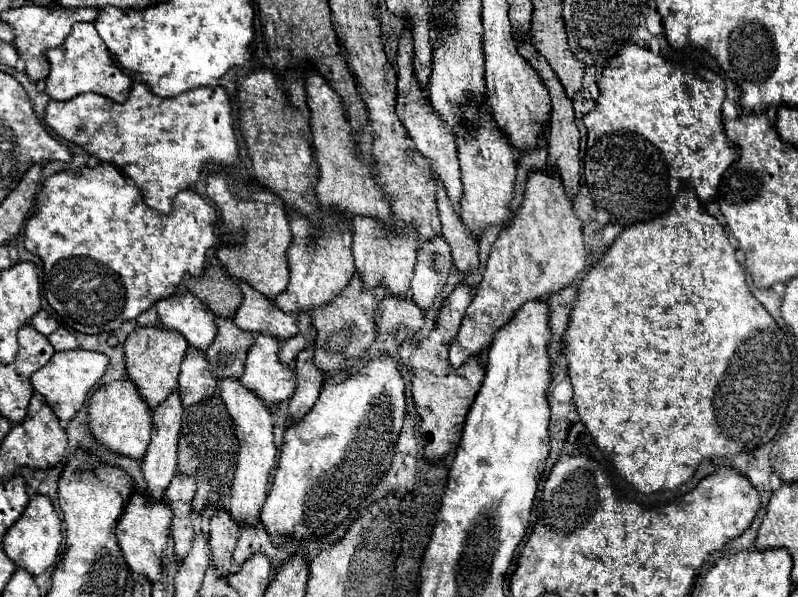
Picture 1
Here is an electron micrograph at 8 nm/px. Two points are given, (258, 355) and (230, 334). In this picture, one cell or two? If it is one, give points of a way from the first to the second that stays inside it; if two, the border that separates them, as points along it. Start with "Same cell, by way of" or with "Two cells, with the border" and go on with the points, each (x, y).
Two cells, with the border (241, 379), (241, 376), (244, 372), (244, 365), (246, 362), (248, 351), (251, 349), (251, 346), (253, 346), (256, 335)

